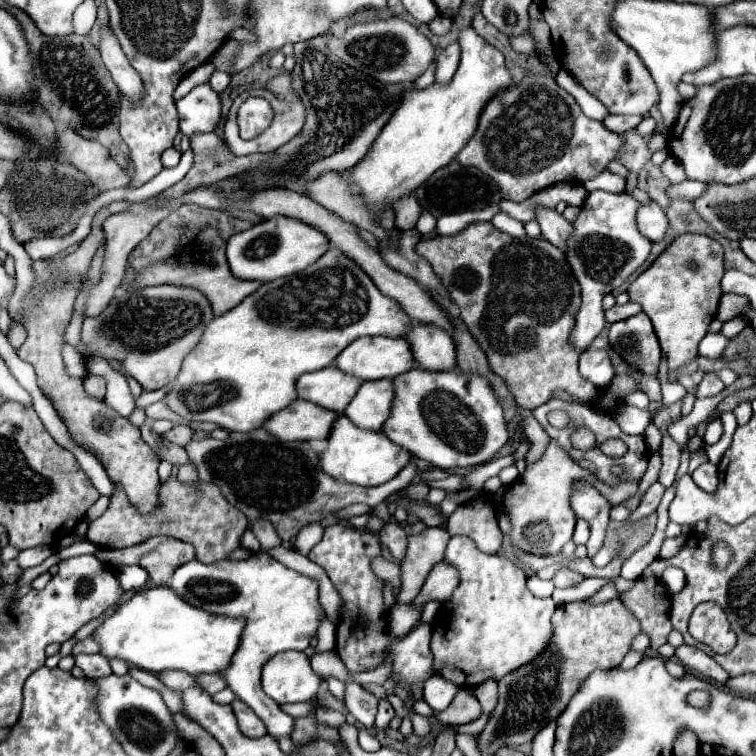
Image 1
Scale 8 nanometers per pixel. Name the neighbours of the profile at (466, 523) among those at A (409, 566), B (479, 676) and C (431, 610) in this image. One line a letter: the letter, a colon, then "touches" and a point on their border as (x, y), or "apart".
A: touches (447, 531)
B: touches (475, 543)
C: apart

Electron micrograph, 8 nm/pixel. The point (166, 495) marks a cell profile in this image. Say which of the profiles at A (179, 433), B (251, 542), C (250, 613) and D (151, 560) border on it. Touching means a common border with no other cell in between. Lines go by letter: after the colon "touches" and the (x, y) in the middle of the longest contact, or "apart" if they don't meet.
A: apart
B: touches (242, 536)
C: touches (209, 562)
D: touches (151, 537)

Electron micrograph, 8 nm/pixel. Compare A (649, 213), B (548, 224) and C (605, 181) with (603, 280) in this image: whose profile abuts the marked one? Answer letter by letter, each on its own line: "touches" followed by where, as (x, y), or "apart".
A: touches (638, 227)
B: touches (570, 237)
C: touches (606, 191)

